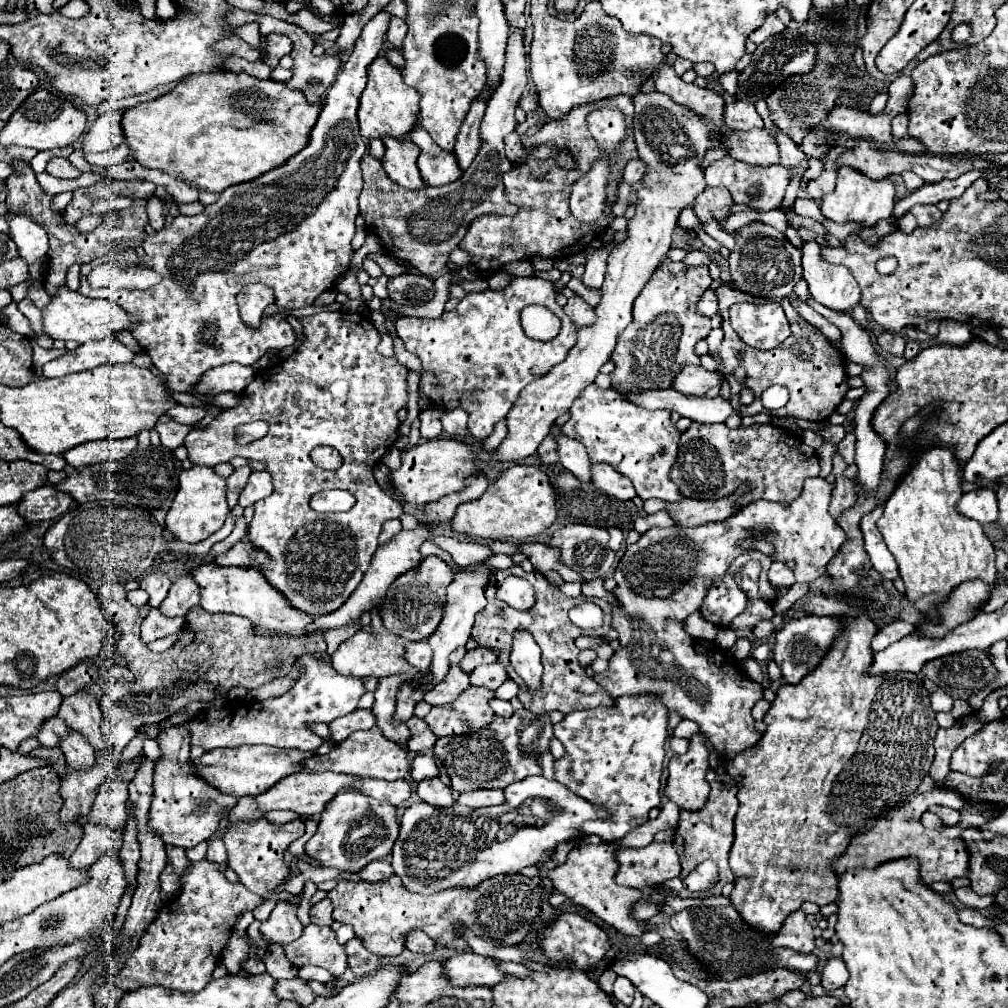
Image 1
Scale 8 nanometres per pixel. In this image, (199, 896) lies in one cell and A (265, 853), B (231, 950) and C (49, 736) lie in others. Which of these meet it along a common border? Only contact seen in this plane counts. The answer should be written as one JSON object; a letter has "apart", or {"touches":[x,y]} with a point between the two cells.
{"A":{"touches":[250,890]},"B":{"touches":[230,933]},"C":"apart"}

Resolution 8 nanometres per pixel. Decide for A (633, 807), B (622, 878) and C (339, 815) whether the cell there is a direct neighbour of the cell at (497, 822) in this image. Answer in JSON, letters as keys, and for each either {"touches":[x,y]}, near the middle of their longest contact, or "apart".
{"A":{"touches":[590,802]},"B":"apart","C":{"touches":[398,835]}}

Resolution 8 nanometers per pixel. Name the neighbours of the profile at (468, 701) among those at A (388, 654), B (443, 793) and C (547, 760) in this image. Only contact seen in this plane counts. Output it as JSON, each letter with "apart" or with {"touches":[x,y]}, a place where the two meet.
{"A":"apart","B":"apart","C":"apart"}

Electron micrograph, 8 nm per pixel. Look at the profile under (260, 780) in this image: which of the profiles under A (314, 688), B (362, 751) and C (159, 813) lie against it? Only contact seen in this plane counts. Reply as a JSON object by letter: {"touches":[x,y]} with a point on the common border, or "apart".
{"A":{"touches":[261,744]},"B":{"touches":[305,761]},"C":{"touches":[210,783]}}

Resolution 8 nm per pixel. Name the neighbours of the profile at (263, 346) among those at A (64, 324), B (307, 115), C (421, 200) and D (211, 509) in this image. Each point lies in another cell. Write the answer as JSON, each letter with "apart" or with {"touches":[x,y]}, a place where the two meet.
{"A":{"touches":[114,302]},"B":{"touches":[280,163]},"C":{"touches":[362,183]},"D":"apart"}

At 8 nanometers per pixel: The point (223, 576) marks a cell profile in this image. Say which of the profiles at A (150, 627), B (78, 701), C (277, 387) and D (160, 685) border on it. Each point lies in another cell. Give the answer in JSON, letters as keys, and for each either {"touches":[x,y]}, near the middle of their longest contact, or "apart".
{"A":"apart","B":"apart","C":{"touches":[285,595]},"D":{"touches":[251,624]}}

